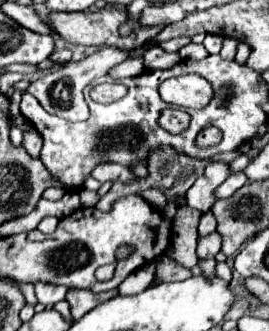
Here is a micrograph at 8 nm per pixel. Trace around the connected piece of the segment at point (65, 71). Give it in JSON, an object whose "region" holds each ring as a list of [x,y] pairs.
{"region":[[[106,46],[90,56],[86,56],[84,60],[80,62],[68,62],[64,68],[56,68],[54,72],[34,80],[26,92],[34,94],[36,100],[50,112],[50,114],[56,114],[64,120],[72,120],[72,122],[78,122],[78,120],[86,120],[88,118],[88,104],[84,102],[84,96],[82,96],[82,90],[86,84],[90,84],[92,80],[100,78],[100,76],[106,76],[110,68],[114,68],[116,64],[124,62],[126,58],[130,58],[132,50],[122,50],[122,48],[112,48],[112,46]]]}

